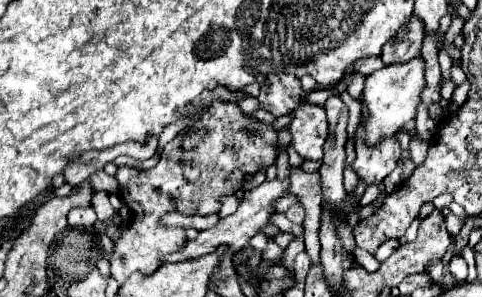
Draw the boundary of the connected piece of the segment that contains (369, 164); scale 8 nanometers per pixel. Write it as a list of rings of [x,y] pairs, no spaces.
[[[356,135],[356,161],[352,167],[364,187],[382,183],[384,177],[396,169],[400,157],[402,151],[396,137],[392,137],[392,141],[384,141],[384,145],[378,145],[376,149],[364,149],[364,145],[360,145],[360,135]]]

